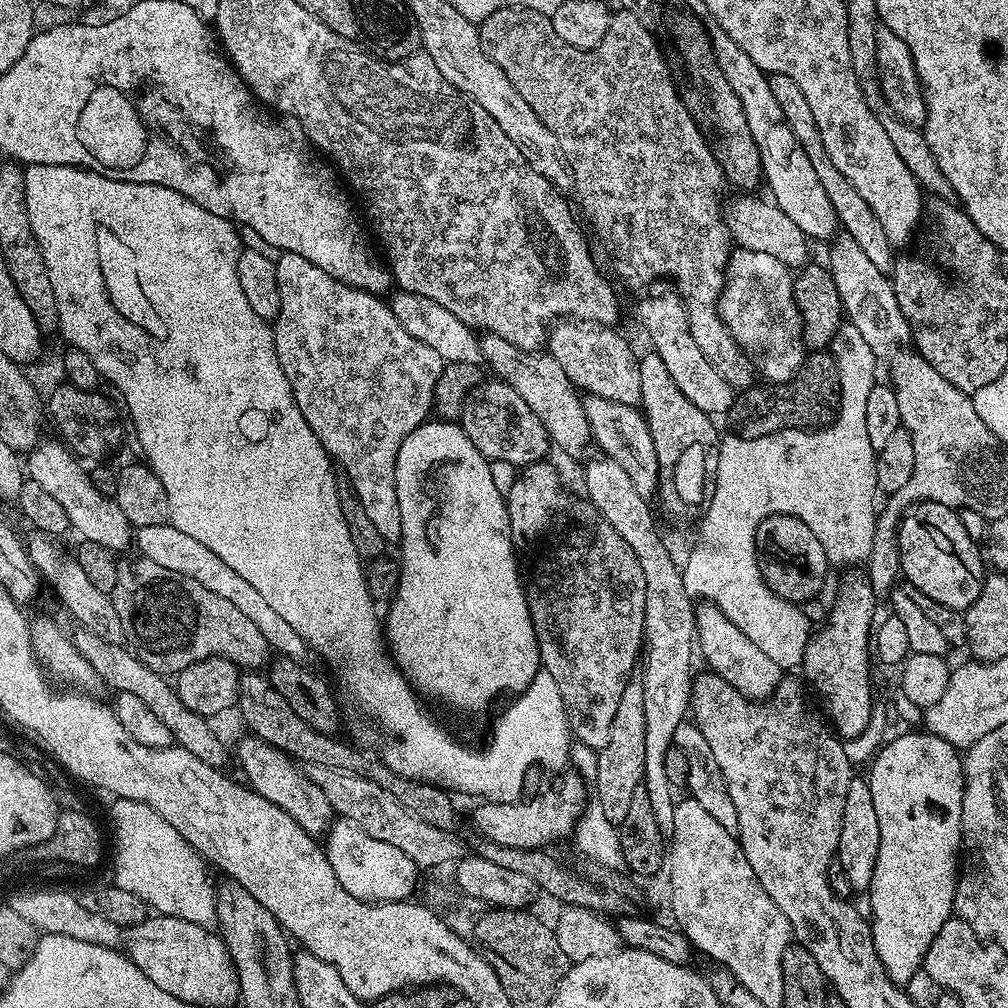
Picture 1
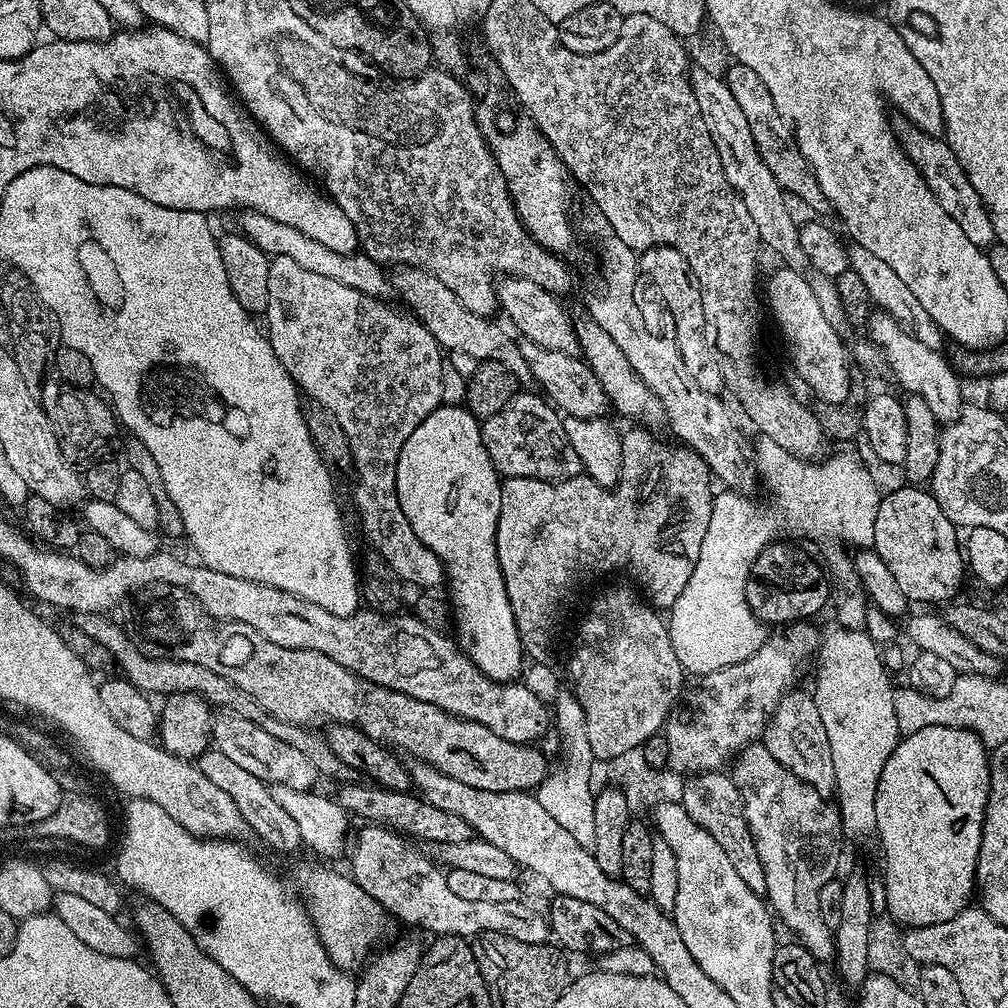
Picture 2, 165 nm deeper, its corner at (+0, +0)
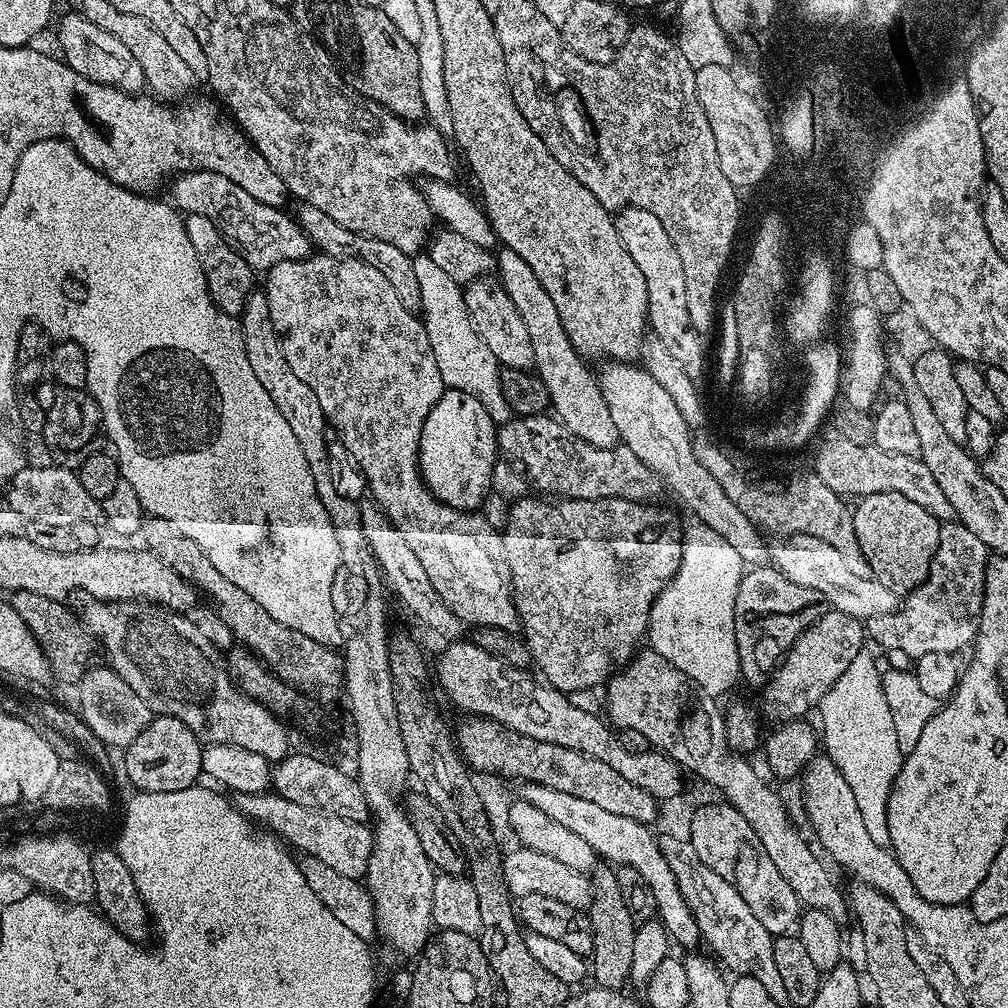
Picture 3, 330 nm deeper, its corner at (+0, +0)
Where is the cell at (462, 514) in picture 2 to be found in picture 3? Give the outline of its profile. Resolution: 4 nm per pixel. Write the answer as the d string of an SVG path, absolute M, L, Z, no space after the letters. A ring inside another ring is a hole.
M445 387L422 426L418 464L420 477L436 500L463 512L479 509L488 491L491 493L494 488L492 473L498 467L498 425L477 398Z

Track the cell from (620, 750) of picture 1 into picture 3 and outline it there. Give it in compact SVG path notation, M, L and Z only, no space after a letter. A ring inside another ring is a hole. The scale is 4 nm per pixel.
M597 866L590 873L592 882L592 903L587 908L588 917L592 923L594 946L590 953L590 976L599 987L613 990L623 989L629 983L630 961L634 955L634 934L638 920L628 909L628 904L622 902L622 886L618 886L616 868L612 866Z

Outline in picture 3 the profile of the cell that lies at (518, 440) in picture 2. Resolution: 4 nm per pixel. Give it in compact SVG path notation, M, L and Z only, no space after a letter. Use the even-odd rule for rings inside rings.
M551 415L516 416L499 425L498 452L504 456L522 473L525 481L537 488L537 493L547 494L552 498L567 498L570 500L601 500L602 498L626 498L637 502L652 502L659 492L662 492L662 481L630 450L625 444L619 443L614 448L595 448L586 442L571 436L559 420Z

